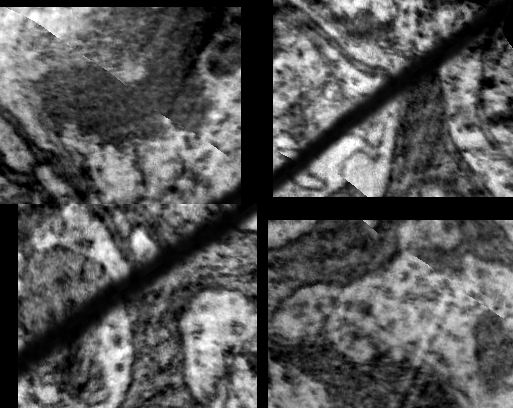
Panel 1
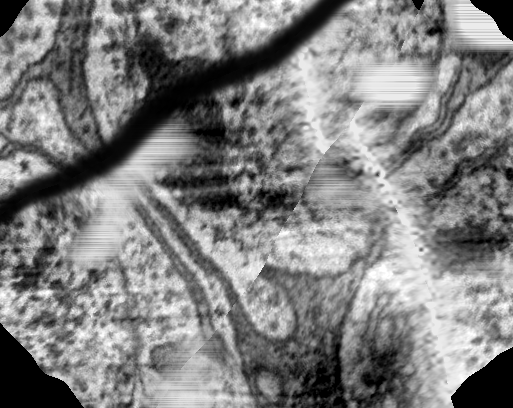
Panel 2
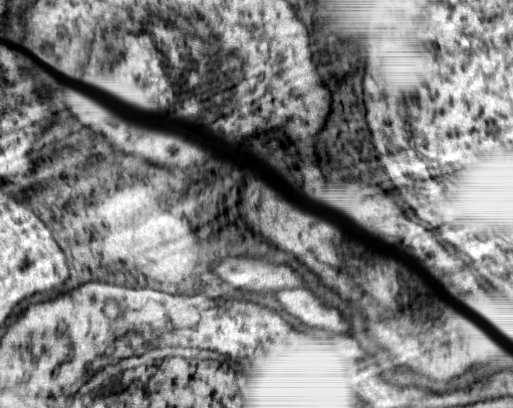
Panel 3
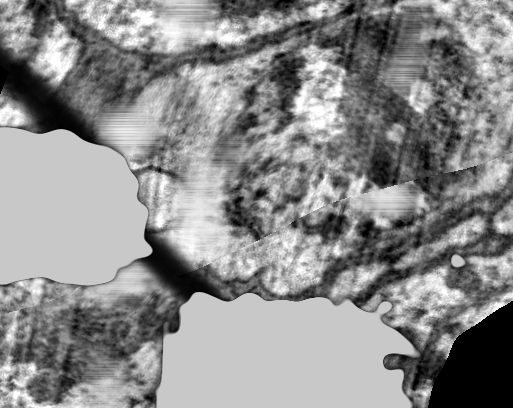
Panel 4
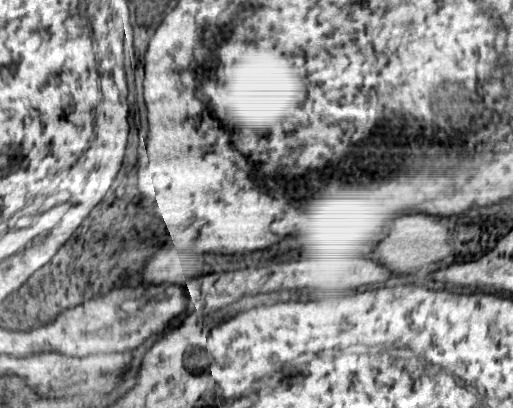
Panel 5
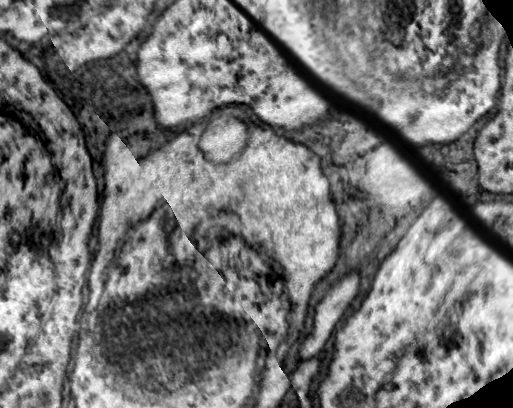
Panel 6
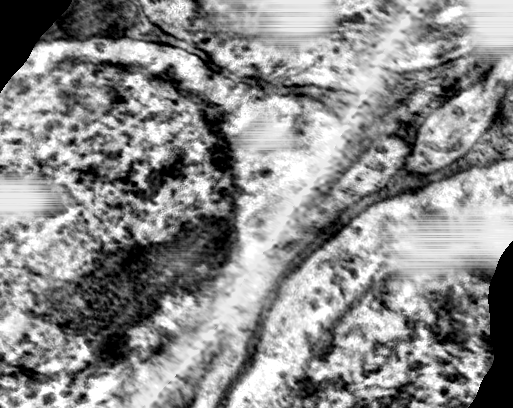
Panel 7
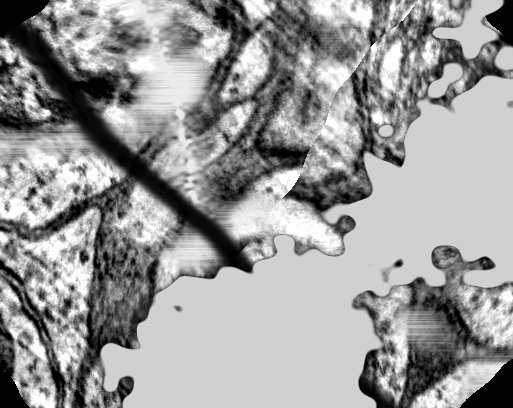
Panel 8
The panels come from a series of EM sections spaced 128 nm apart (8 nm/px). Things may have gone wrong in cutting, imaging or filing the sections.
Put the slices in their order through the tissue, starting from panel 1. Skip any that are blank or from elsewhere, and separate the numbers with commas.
1, 4, 6, 3, 8, 5, 7, 2

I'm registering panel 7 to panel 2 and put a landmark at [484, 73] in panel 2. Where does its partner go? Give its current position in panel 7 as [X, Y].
[130, 9]

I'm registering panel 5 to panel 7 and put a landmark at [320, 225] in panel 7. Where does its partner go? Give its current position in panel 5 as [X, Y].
[263, 283]

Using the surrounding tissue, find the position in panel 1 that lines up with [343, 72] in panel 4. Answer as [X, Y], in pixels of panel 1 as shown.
[223, 74]

